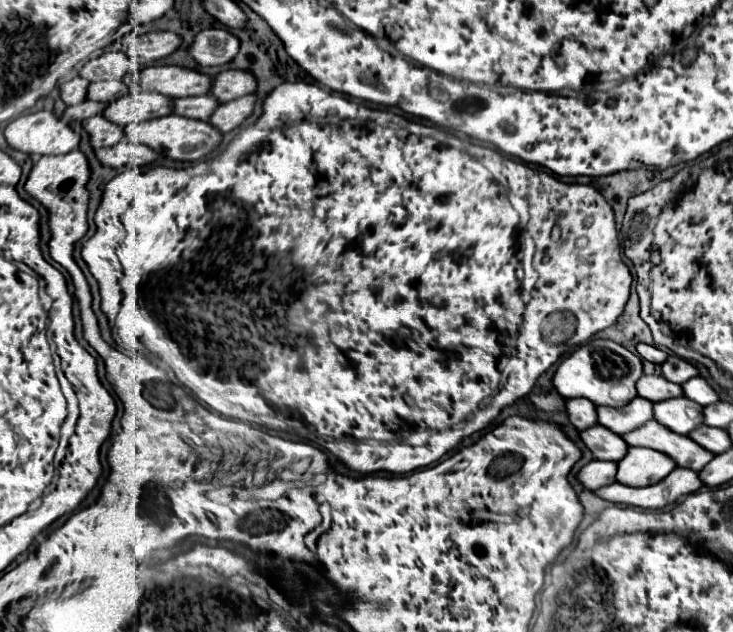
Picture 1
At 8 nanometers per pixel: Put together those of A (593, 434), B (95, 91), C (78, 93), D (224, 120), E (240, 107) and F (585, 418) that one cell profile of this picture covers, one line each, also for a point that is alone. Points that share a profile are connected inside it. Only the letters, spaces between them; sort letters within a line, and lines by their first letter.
A
B
C
D E
F

